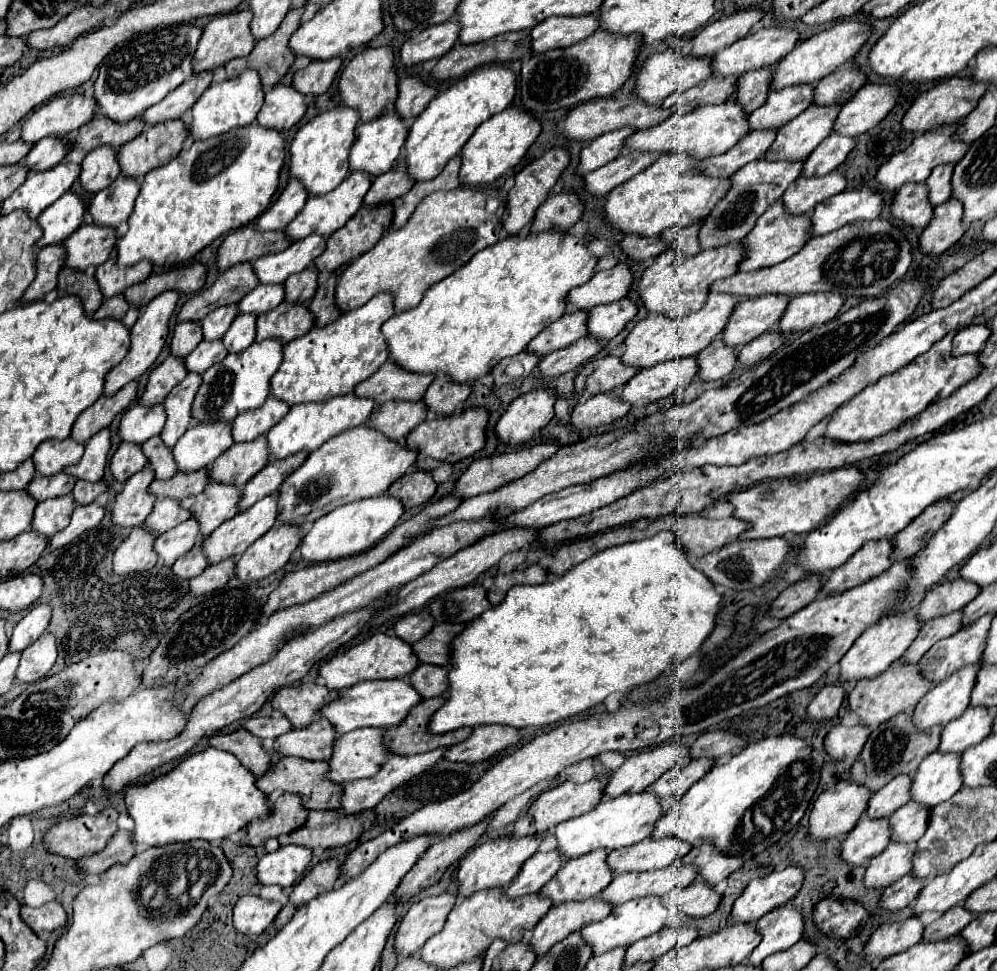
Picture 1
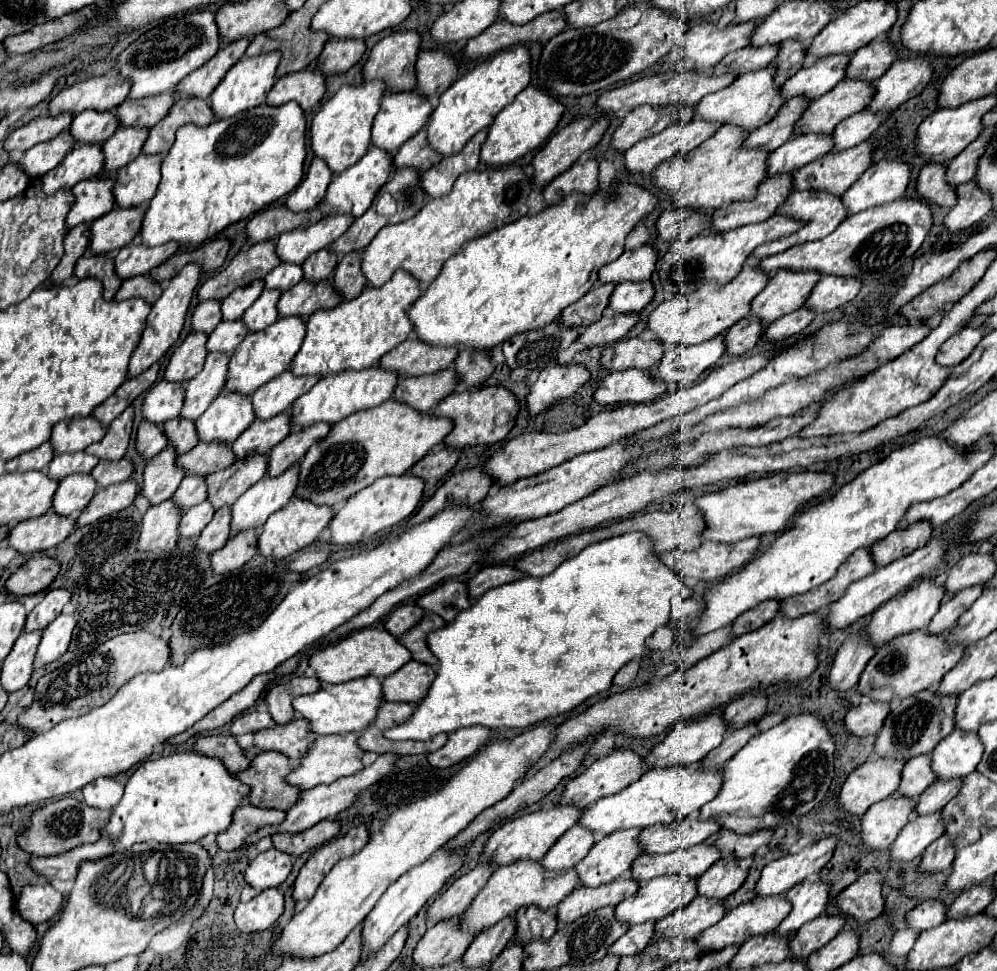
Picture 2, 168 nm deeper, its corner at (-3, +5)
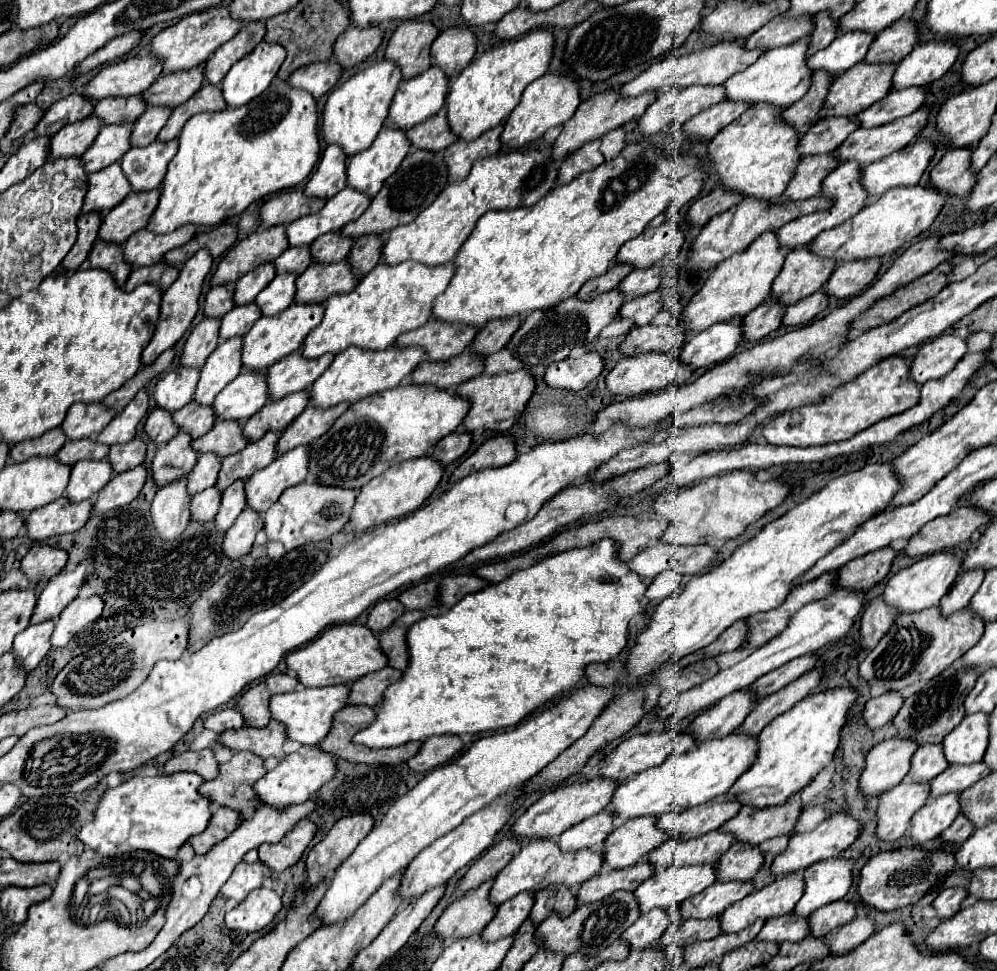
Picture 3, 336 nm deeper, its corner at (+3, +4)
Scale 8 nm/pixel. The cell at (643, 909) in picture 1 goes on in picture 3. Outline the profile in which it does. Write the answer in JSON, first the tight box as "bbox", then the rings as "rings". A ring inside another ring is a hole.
{"bbox":[635,863,717,913],"rings":[[[715,863],[689,867],[673,865],[665,871],[657,871],[653,877],[643,881],[635,889],[635,897],[643,913],[655,907],[669,909],[671,905],[681,905],[691,895],[701,893],[715,881],[717,881]]]}

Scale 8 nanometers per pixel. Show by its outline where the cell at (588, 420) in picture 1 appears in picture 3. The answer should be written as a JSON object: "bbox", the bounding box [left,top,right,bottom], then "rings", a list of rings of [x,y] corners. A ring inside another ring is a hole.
{"bbox":[607,351,695,395],"rings":[[[649,351],[649,353],[639,353],[633,357],[623,357],[613,371],[609,371],[607,375],[607,387],[617,393],[617,395],[643,395],[649,391],[659,391],[665,389],[669,385],[683,385],[691,379],[695,369],[689,369],[689,365],[681,365],[681,361],[677,361],[677,353],[669,353],[669,351]]]}

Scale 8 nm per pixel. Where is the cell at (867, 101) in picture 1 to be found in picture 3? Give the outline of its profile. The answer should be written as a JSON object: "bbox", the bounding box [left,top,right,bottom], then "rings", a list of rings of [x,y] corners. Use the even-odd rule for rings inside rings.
{"bbox":[893,41,959,89],"rings":[[[929,41],[917,45],[899,65],[893,77],[893,89],[927,85],[943,77],[959,57],[955,41]]]}

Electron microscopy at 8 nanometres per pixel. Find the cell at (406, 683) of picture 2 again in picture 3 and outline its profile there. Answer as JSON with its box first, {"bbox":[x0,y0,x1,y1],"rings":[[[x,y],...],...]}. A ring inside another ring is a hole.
{"bbox":[347,667,401,707],"rings":[[[385,667],[375,673],[367,673],[365,677],[359,677],[349,685],[349,697],[347,705],[367,705],[367,707],[379,707],[383,691],[393,683],[401,679],[401,671]]]}

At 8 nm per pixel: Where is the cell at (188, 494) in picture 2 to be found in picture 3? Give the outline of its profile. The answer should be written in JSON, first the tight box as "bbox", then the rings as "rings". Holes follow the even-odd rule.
{"bbox":[187,453,221,495],"rings":[[[201,453],[197,465],[187,475],[187,489],[189,489],[189,493],[195,495],[195,493],[215,485],[219,469],[221,469],[221,461],[217,461],[217,457],[213,457],[213,453]]]}

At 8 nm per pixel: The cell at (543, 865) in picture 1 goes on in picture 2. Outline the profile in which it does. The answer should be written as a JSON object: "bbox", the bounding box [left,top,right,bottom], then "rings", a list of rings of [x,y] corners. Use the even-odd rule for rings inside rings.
{"bbox":[539,824,593,870],"rings":[[[575,824],[551,846],[539,864],[545,870],[569,870],[589,852],[593,842],[593,834],[587,828]]]}

